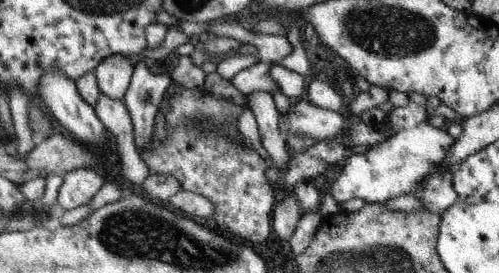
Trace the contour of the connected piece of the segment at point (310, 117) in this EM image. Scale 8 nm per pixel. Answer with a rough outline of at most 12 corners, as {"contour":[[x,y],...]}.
{"contour":[[292,101],[279,114],[279,132],[333,139],[343,131],[340,112]]}

